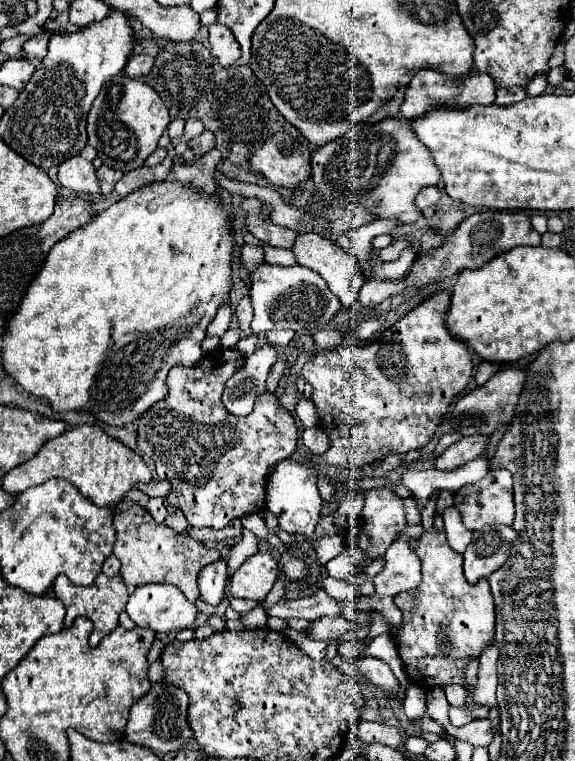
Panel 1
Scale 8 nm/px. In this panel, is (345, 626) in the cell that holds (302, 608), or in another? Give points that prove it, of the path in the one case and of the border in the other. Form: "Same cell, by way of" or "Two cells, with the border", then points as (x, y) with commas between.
Two cells, with the border (311, 622), (315, 621), (316, 619), (320, 619), (320, 617), (323, 616), (336, 616), (342, 614)

